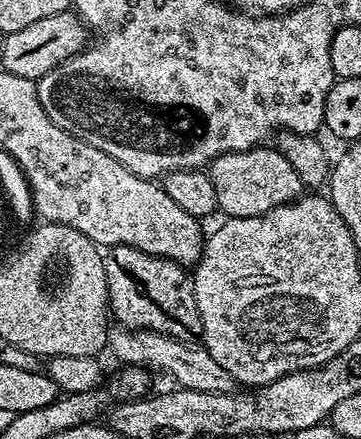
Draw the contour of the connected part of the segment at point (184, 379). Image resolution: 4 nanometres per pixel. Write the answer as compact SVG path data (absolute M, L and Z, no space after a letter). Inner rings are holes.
M112 329L109 334L109 350L112 350L120 358L120 363L130 366L145 366L157 372L158 370L164 370L165 373L172 374L179 381L176 383L185 390L221 392L222 394L233 394L237 390L234 376L225 368L221 368L221 364L217 364L217 360L213 360L213 356L209 356L209 352L204 350L202 345L182 342L176 338L169 337L167 334L158 334L156 330Z

